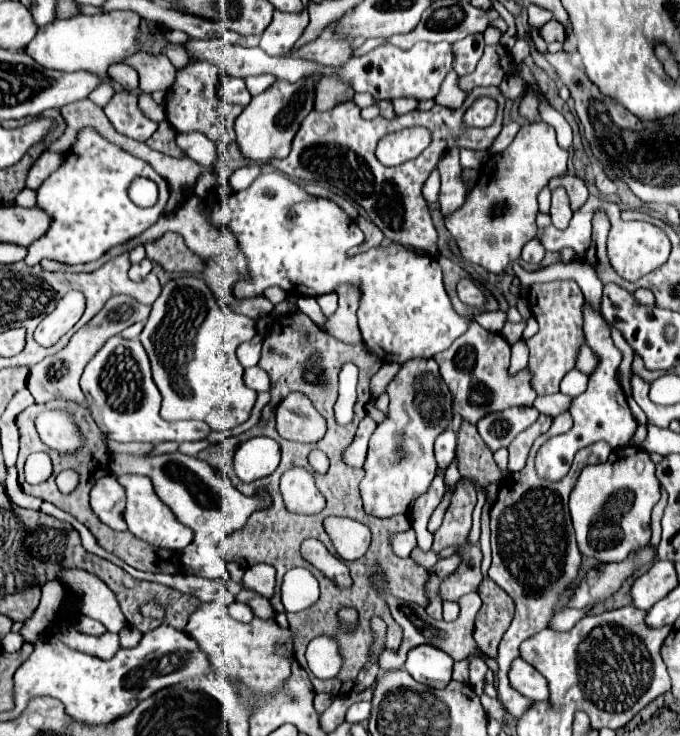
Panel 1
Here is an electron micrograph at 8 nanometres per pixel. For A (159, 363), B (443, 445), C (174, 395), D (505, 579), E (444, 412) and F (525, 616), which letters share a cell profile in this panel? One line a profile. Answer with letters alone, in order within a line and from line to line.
A C
B
D F
E

